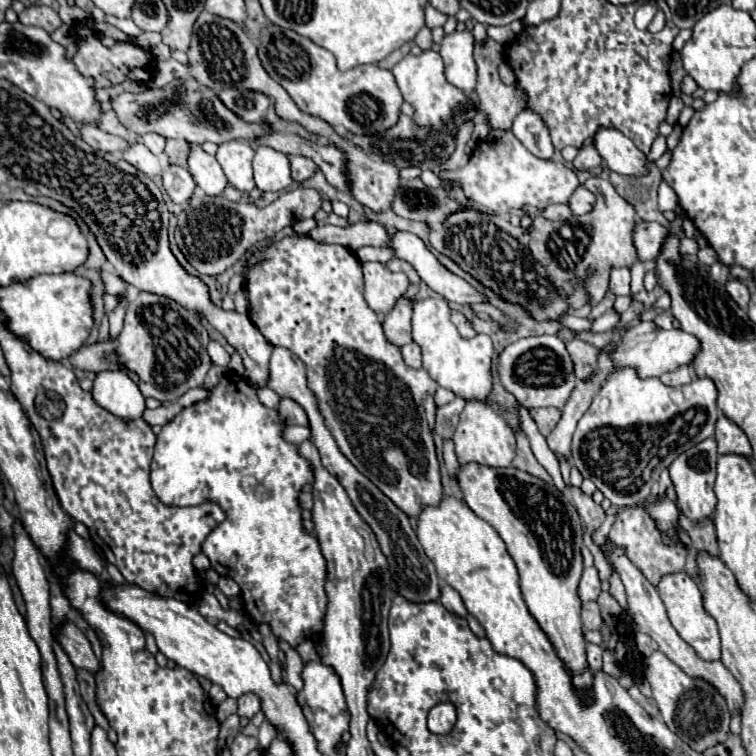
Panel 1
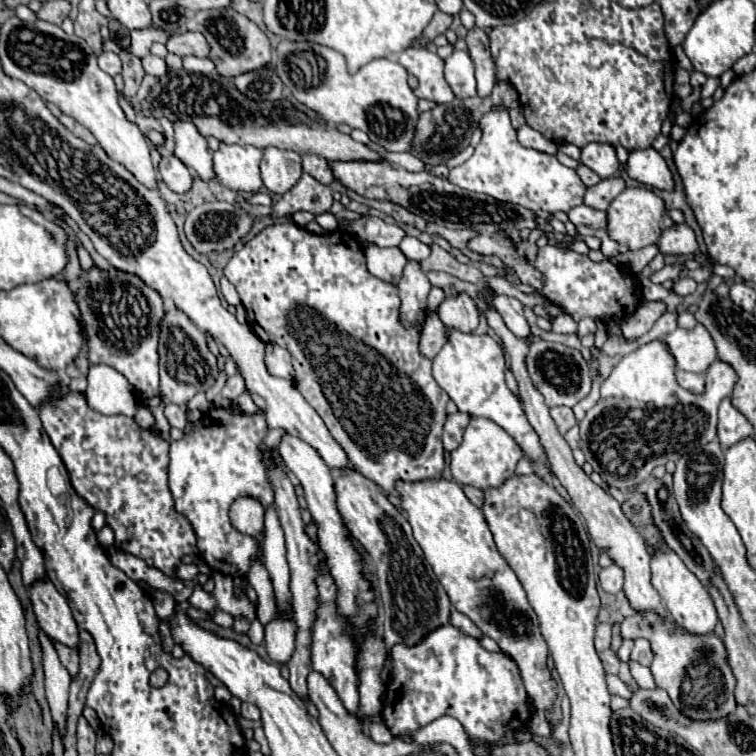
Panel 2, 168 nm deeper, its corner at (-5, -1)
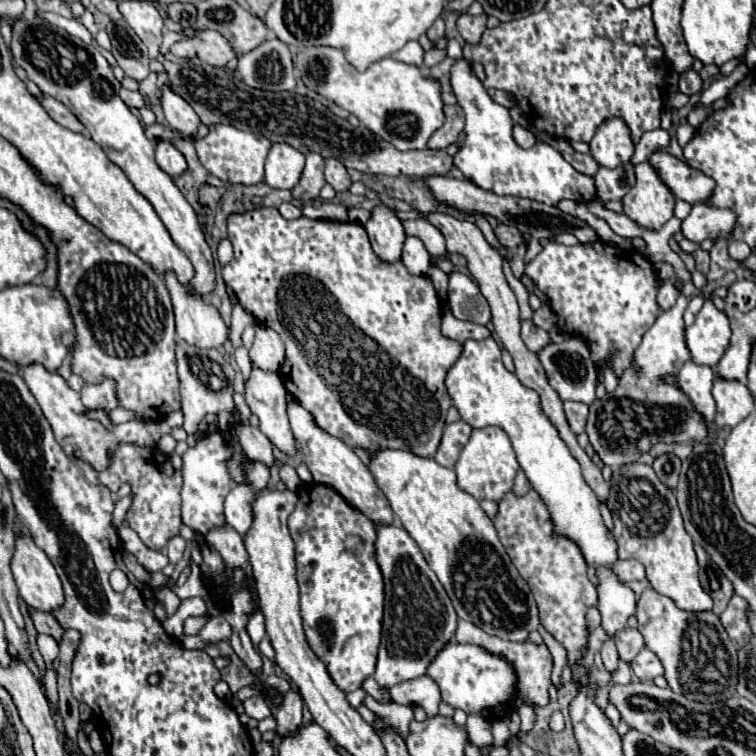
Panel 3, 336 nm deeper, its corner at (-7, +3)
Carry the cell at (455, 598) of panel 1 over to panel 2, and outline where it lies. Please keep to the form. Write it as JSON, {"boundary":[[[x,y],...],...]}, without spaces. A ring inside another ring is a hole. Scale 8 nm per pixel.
{"boundary":[[[457,609],[451,611],[451,623],[453,623],[455,627],[459,627],[463,633],[471,635],[471,637],[481,637],[479,627],[477,627],[477,625],[467,617],[467,615],[461,615]]]}

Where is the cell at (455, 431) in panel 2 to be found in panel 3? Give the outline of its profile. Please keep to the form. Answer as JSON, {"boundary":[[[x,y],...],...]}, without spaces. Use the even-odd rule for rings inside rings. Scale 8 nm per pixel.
{"boundary":[[[455,421],[451,425],[445,425],[443,439],[441,439],[439,449],[437,449],[433,459],[443,467],[453,467],[459,459],[461,449],[465,447],[465,443],[471,437],[471,431],[473,429],[465,421]]]}

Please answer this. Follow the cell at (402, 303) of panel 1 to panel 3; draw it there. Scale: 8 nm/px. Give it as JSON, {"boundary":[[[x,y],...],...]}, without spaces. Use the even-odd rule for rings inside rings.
{"boundary":[[[407,237],[405,245],[403,245],[401,261],[405,263],[405,267],[409,269],[411,275],[425,275],[427,267],[429,267],[429,253],[427,253],[423,241],[417,237]]]}

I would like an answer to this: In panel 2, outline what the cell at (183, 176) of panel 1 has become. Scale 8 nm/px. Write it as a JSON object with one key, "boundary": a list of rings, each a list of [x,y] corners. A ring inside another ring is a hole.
{"boundary":[[[167,157],[159,163],[159,171],[161,171],[161,179],[167,183],[167,187],[179,195],[187,193],[193,187],[193,177],[189,173],[189,169],[175,157]]]}

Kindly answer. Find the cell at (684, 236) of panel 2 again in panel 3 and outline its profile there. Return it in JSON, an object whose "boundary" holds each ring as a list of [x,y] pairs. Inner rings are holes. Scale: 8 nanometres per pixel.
{"boundary":[[[705,203],[693,207],[689,217],[683,221],[683,235],[695,243],[709,237],[731,239],[735,227],[735,213],[731,209],[717,209]]]}

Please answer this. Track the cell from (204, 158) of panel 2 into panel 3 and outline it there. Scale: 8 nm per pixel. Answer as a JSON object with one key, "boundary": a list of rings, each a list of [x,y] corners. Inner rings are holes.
{"boundary":[[[165,83],[161,87],[161,107],[163,107],[163,113],[165,113],[165,119],[167,123],[177,129],[179,133],[183,135],[189,135],[193,137],[197,127],[199,127],[199,117],[195,115],[193,107],[179,95],[175,95],[175,91],[171,89],[169,83]]]}

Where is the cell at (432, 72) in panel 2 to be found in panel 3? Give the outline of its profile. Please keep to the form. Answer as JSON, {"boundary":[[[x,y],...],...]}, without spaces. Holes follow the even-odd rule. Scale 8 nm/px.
{"boundary":[[[409,41],[405,43],[399,51],[395,51],[391,55],[393,59],[397,61],[403,61],[403,63],[415,63],[415,65],[423,65],[423,49],[417,41]]]}

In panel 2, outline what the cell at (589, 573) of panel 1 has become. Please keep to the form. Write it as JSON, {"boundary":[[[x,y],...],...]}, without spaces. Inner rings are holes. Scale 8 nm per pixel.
{"boundary":[[[617,565],[601,569],[599,585],[603,587],[605,593],[619,593],[623,587],[623,571]]]}

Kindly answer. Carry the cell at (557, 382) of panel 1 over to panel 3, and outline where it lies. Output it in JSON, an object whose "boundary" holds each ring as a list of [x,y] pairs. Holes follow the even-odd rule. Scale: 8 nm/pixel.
{"boundary":[[[567,337],[563,343],[549,343],[539,351],[539,361],[547,373],[551,387],[563,401],[581,401],[591,405],[595,401],[597,371],[589,357],[589,345],[583,337]]]}

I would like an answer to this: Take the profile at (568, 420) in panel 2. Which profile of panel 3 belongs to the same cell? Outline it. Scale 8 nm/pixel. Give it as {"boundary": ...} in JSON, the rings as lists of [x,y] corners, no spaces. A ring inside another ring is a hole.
{"boundary":[[[565,401],[565,413],[567,413],[567,421],[569,421],[571,429],[573,429],[575,433],[583,433],[583,431],[585,431],[585,423],[587,423],[589,407],[587,407],[585,403]]]}

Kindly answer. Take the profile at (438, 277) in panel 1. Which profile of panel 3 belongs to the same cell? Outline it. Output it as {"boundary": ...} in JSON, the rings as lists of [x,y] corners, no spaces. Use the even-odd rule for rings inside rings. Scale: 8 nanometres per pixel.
{"boundary":[[[523,321],[523,325],[521,325],[521,337],[523,337],[527,349],[533,351],[533,353],[539,353],[551,341],[549,333],[545,329],[539,329],[533,321]]]}

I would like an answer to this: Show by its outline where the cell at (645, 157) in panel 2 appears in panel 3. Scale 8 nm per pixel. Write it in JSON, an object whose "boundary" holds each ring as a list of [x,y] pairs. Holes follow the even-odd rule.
{"boundary":[[[661,151],[653,153],[649,161],[677,199],[683,199],[689,205],[697,205],[707,203],[707,199],[713,195],[715,181],[703,175],[699,169],[689,167],[685,161],[679,161],[677,157]]]}

